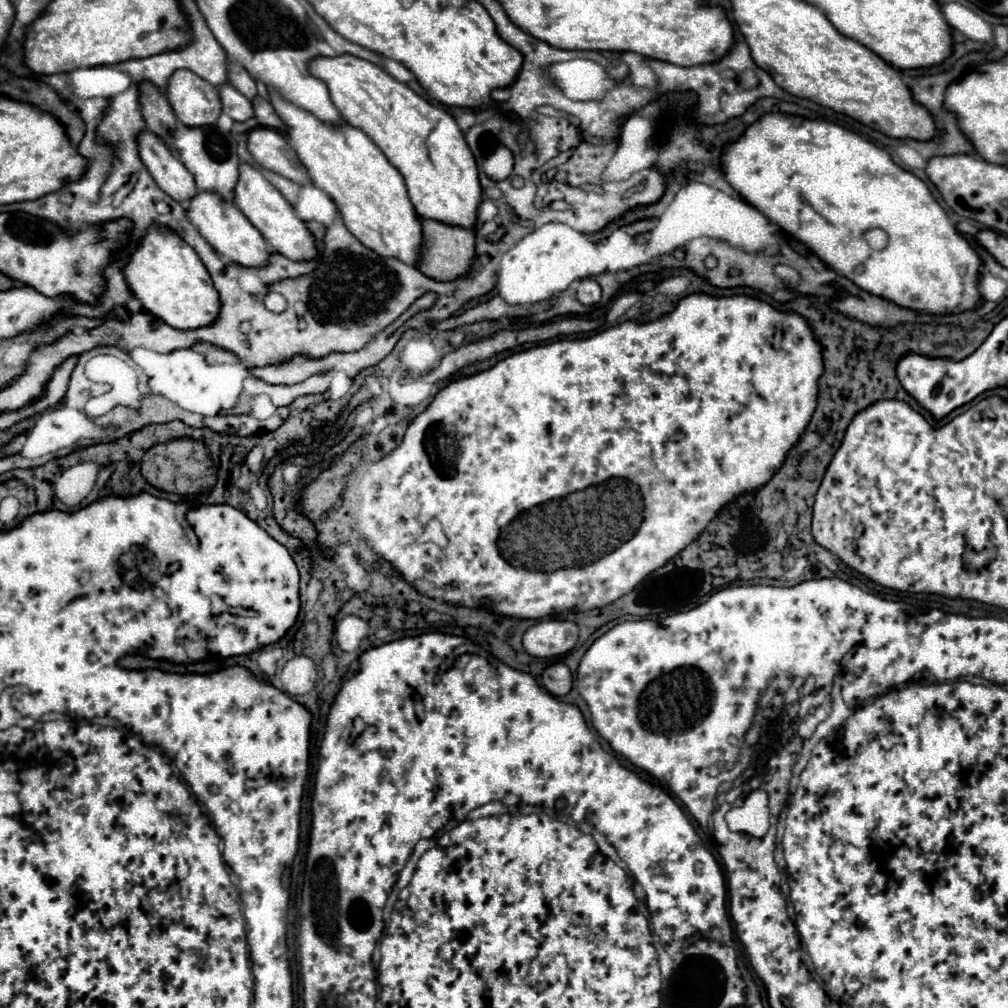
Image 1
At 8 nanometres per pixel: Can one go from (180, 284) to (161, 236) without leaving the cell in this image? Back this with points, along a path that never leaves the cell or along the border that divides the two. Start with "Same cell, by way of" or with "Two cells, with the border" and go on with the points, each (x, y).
Same cell, by way of (170, 274)

